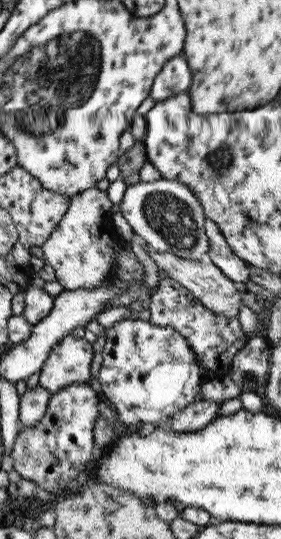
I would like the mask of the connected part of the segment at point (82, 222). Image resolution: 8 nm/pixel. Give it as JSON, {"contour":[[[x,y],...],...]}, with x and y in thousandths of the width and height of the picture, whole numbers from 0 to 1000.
{"contour":[[[342,347],[249,364],[238,391],[203,414],[203,421],[181,429],[174,440],[142,456],[160,488],[189,497],[196,521],[224,532],[224,538],[256,544],[267,536],[349,536],[399,521],[409,460],[452,460],[456,451],[409,434],[402,419],[391,416],[388,388],[395,388],[395,380],[381,358]]]}

